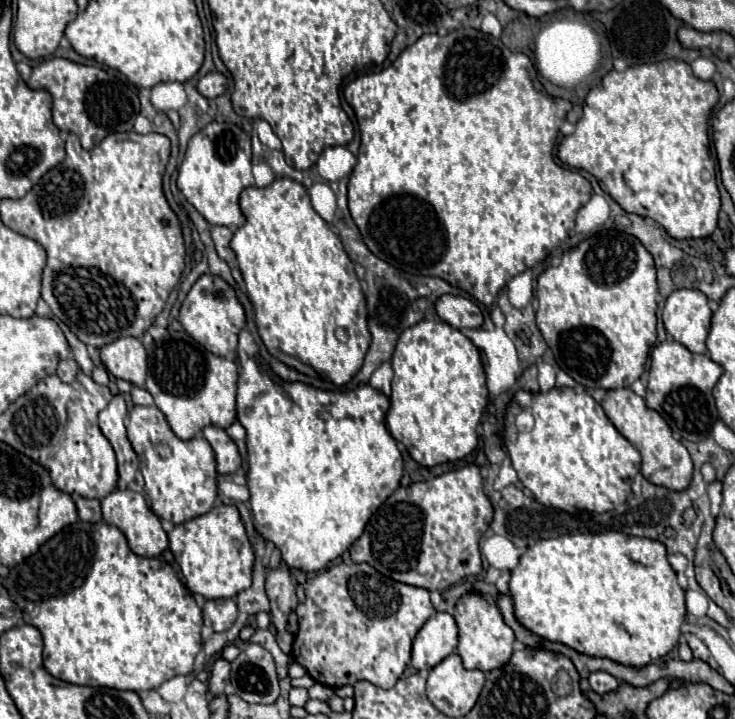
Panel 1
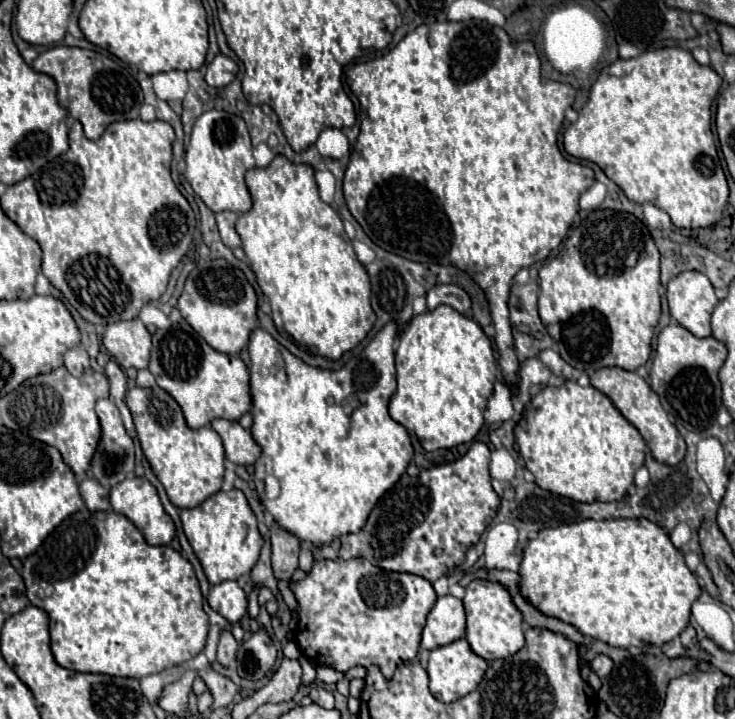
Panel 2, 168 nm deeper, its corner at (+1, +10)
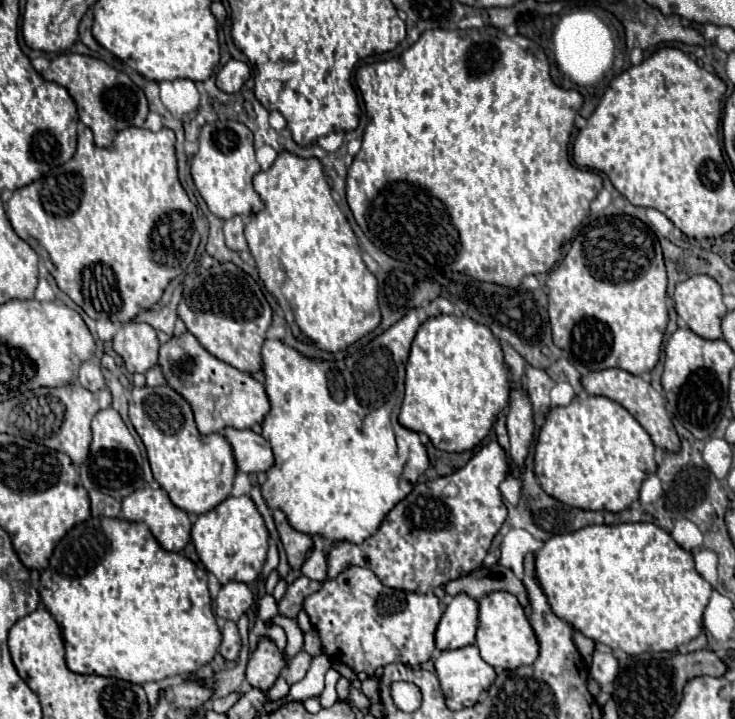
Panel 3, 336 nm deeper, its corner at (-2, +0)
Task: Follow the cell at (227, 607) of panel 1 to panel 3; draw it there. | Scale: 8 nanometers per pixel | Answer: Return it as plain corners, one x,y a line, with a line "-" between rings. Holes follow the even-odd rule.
226,583
216,597
216,615
238,621
254,603
254,595
246,583

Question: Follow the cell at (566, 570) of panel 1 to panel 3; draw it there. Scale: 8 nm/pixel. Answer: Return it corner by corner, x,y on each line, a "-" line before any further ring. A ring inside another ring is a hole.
620,523
620,525
588,525
582,527
574,533
566,533
566,535
554,535
552,539
548,539
544,543
544,547
536,553
536,579
538,585
542,587
544,595
548,597
550,609
556,617
560,617
562,621
570,623
576,631
580,631
582,635
608,645
612,651
622,649
628,655
640,655
640,653
648,653
648,651
676,651
680,645
690,643
694,637
698,637
702,633
702,611
710,599
712,587
708,581
704,581
698,571
694,569
694,559
690,551
684,551
670,533
662,531
660,527
656,527
654,523

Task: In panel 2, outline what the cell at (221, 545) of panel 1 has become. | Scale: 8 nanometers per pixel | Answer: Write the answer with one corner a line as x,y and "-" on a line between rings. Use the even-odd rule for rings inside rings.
239,489
219,491
199,507
183,509
181,523
211,585
247,575
259,559
263,537
257,529
255,513
251,511
243,491

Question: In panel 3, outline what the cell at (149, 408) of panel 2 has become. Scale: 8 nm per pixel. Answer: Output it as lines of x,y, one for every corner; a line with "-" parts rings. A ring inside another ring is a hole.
166,385
134,387
130,393
130,423
146,447
154,479
178,509
202,515
230,495
236,475
230,443
220,433
200,435
190,405
174,389

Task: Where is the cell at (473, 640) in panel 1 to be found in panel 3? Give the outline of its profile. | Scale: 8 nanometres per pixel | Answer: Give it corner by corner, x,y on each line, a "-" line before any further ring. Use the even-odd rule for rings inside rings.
492,591
478,599
478,633
476,647
482,659
494,669
516,669
520,665
532,665
538,657
538,643
528,617
512,593

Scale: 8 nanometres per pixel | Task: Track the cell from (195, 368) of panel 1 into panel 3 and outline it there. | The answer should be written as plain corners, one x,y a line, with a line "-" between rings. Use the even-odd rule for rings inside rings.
192,333
172,337
164,345
160,345
158,365
162,367
166,385
190,403
196,427
202,435
216,433
224,427
250,429
252,425
262,423
264,415
270,411
264,385
252,379
248,373
210,355

